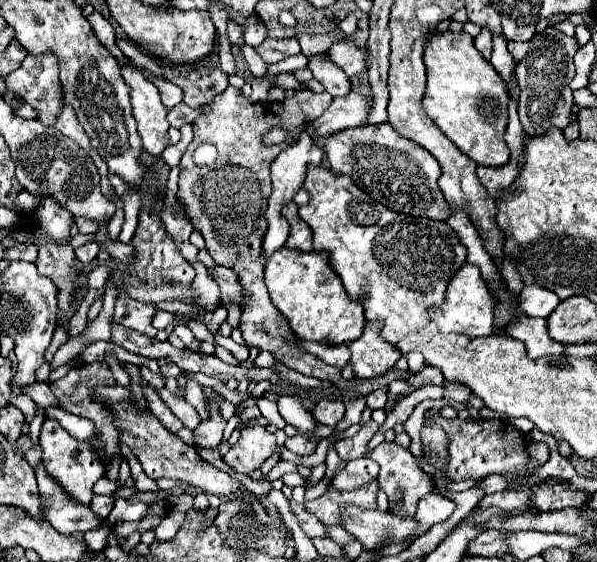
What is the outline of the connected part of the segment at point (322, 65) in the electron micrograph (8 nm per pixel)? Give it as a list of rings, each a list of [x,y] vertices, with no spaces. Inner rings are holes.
[[[320,52],[308,58],[308,68],[312,70],[314,78],[318,82],[324,84],[324,88],[332,94],[332,96],[346,96],[350,92],[350,80],[344,72],[340,72],[340,68],[336,68],[336,64],[332,64],[332,60],[328,60],[328,52]]]

